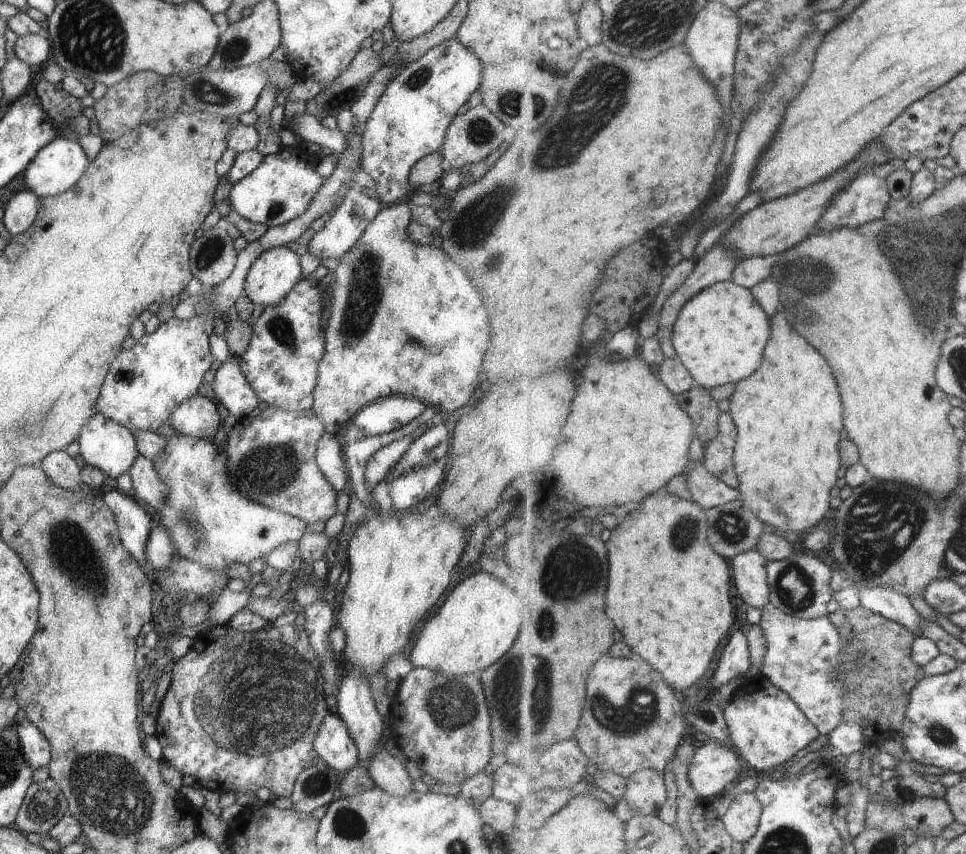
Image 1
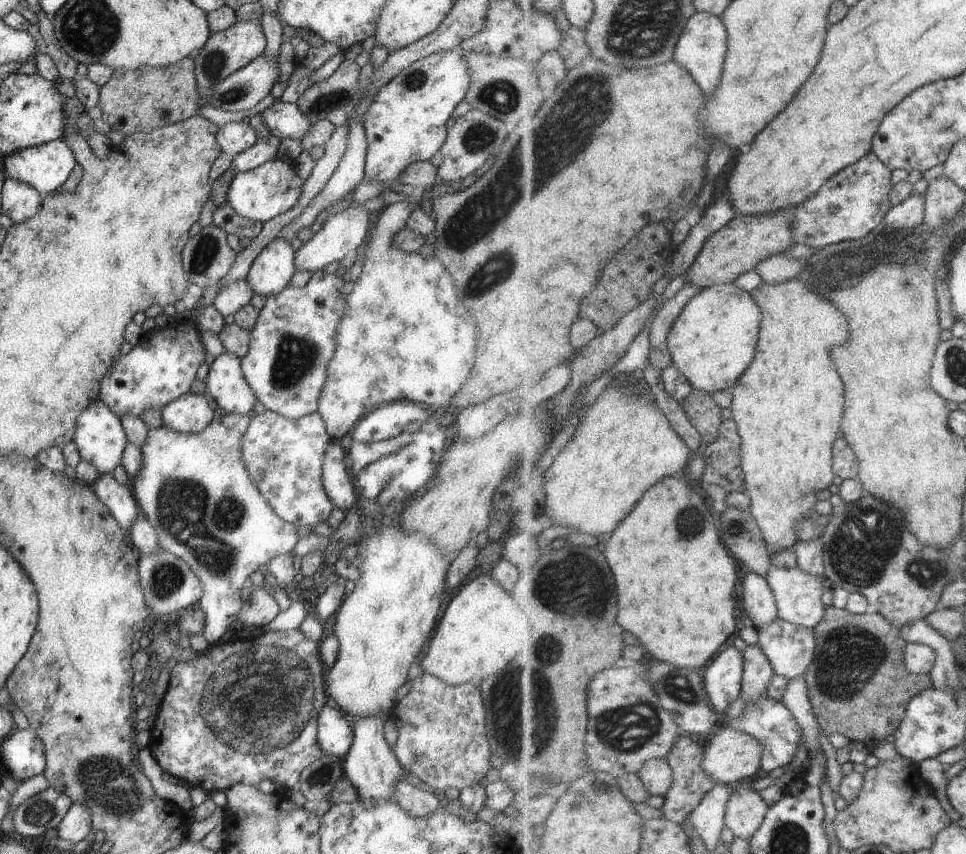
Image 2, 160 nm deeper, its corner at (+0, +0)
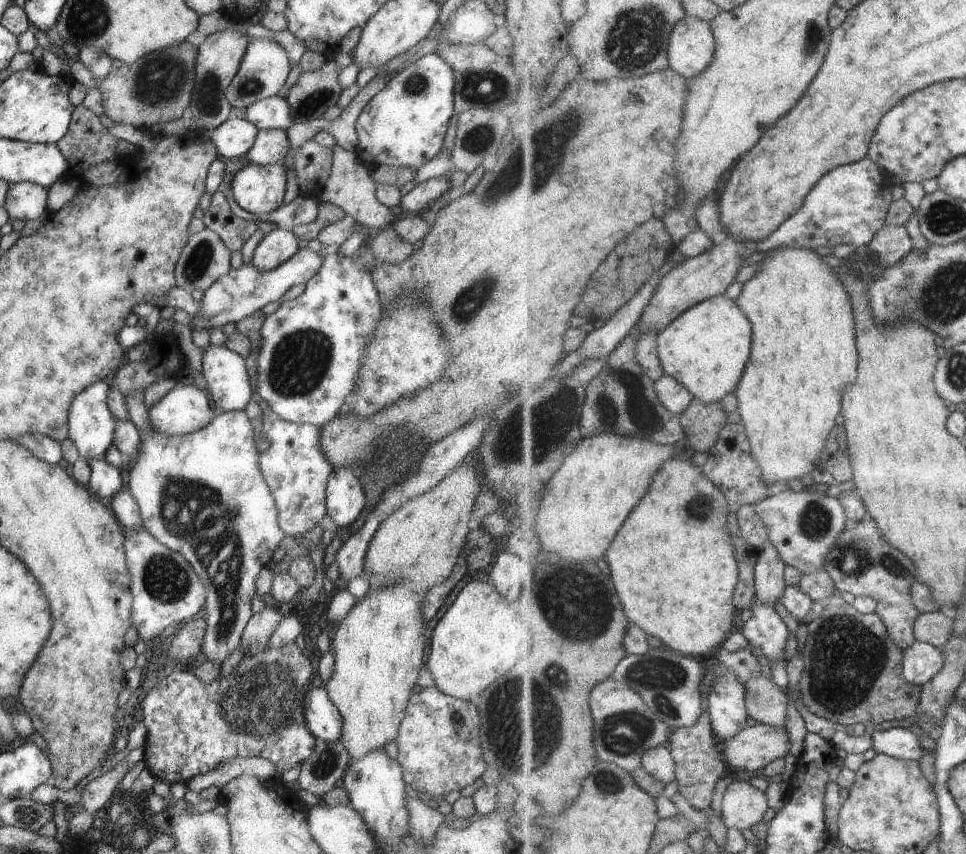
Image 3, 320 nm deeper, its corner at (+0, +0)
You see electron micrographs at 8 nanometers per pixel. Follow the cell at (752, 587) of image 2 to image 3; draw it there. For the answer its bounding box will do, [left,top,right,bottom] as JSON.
[742,604,791,664]

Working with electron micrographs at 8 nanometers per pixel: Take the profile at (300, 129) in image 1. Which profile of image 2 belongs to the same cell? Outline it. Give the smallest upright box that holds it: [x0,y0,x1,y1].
[259,101,311,139]

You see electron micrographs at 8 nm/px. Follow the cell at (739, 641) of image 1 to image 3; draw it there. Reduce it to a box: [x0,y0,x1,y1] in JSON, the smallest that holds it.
[708,671,748,743]

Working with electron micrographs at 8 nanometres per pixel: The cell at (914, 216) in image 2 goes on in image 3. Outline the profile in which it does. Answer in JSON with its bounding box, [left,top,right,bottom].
[868,224,914,267]

